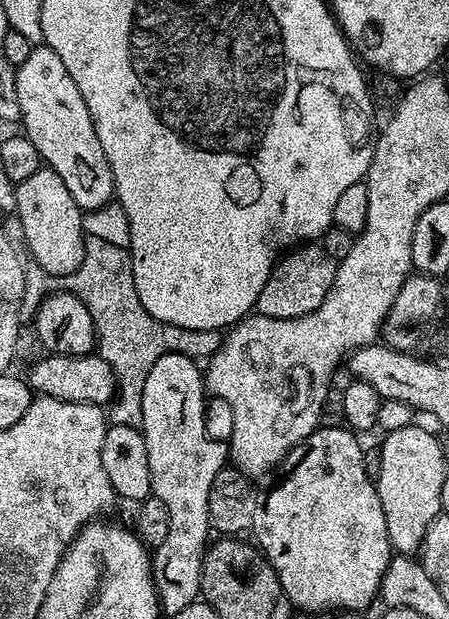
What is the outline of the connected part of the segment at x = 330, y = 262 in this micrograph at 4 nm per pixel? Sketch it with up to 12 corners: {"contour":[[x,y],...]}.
{"contour":[[321,245],[275,263],[257,314],[295,319],[328,297],[338,263]]}

